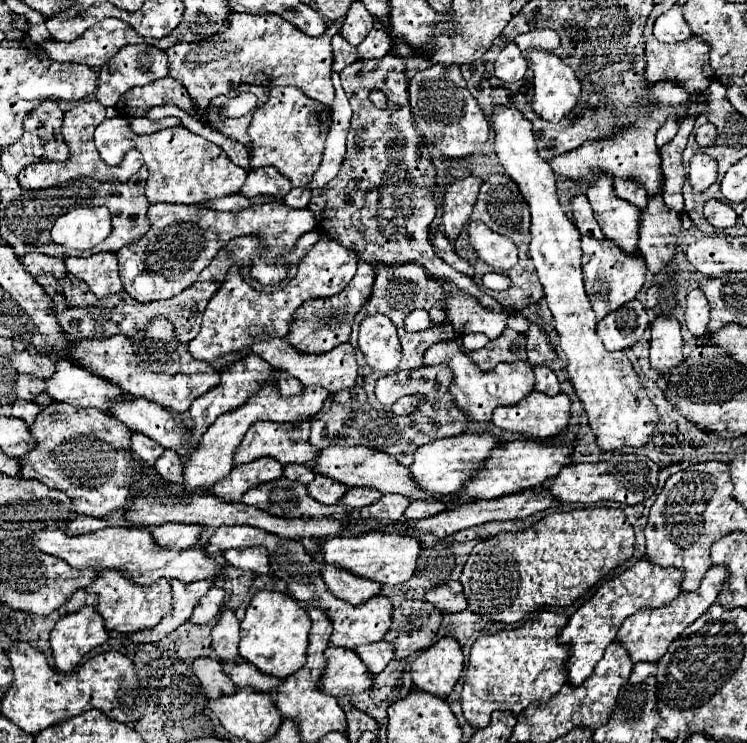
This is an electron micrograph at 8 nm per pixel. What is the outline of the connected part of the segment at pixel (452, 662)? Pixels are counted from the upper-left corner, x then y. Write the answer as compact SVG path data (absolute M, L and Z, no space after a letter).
M443 637L421 651L411 665L411 677L417 689L447 697L463 671L463 653L455 639Z

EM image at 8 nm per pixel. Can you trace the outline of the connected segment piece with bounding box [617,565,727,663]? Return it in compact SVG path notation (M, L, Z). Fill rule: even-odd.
M713 565L705 573L705 577L701 579L701 585L699 585L697 591L681 593L677 599L673 599L665 607L659 607L659 609L643 609L643 611L627 617L627 621L623 623L623 627L617 633L617 641L625 647L625 651L633 659L633 663L643 663L643 661L655 663L667 651L667 647L683 633L683 629L687 625L691 625L697 617L701 617L715 603L725 577L727 577L727 569L725 567L719 567L719 565Z

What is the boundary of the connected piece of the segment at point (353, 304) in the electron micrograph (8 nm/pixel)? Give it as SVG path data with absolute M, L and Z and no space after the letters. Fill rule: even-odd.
M359 259L355 279L339 295L333 295L331 299L309 299L307 303L303 303L303 307L299 307L299 311L295 311L295 319L291 321L291 331L285 337L287 343L291 343L291 347L297 347L297 351L301 353L327 353L339 343L347 343L355 313L371 297L373 279L375 279L373 267L363 259Z

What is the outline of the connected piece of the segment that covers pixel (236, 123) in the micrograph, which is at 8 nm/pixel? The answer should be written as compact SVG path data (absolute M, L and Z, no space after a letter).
M213 109L209 113L209 125L211 129L223 133L225 137L245 145L247 149L251 149L251 139L247 135L247 127L251 123L251 113L247 113L245 117L239 117L239 119L227 119L227 117L219 117Z

